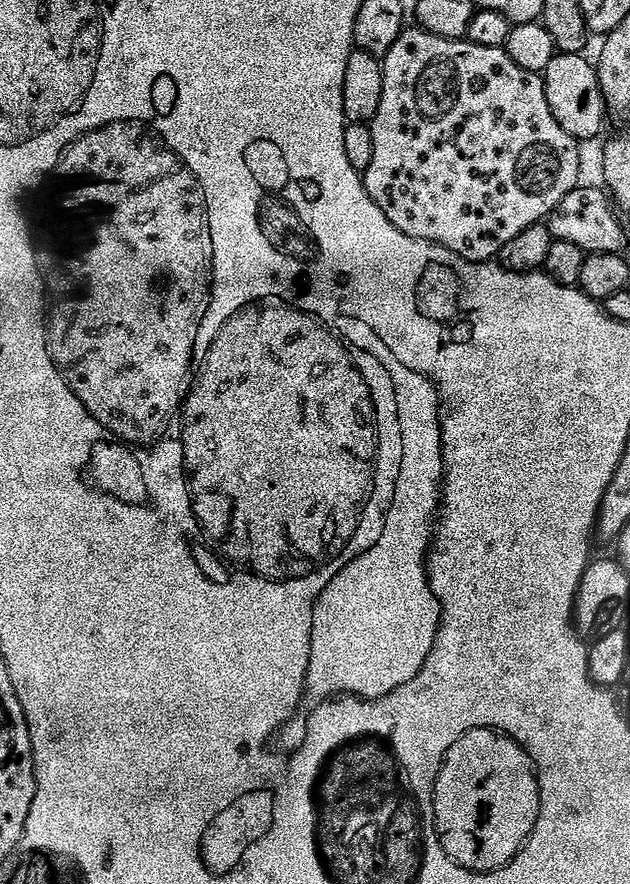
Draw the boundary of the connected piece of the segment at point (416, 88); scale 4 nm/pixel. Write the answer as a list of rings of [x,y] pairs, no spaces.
[[[419,26],[405,27],[401,32],[398,42],[394,42],[394,46],[390,46],[390,50],[382,57],[384,66],[384,77],[382,78],[382,106],[378,106],[378,114],[372,119],[370,125],[372,129],[372,137],[374,138],[374,159],[370,162],[368,169],[362,174],[364,185],[370,194],[370,198],[374,198],[374,202],[378,206],[378,210],[382,210],[382,214],[386,214],[386,218],[390,218],[390,222],[398,230],[402,230],[402,234],[406,234],[415,240],[425,240],[431,244],[442,246],[446,250],[450,250],[454,254],[458,254],[462,258],[466,258],[470,262],[479,264],[481,262],[492,262],[503,253],[506,246],[510,246],[510,242],[514,242],[514,238],[518,238],[518,234],[522,234],[530,226],[547,221],[553,210],[560,205],[562,198],[566,198],[566,194],[570,194],[581,183],[580,180],[580,148],[581,145],[570,134],[566,134],[566,130],[562,130],[562,126],[558,126],[558,122],[554,118],[554,114],[550,110],[550,102],[546,102],[546,90],[544,89],[543,75],[531,72],[530,70],[522,70],[518,66],[518,62],[514,62],[510,58],[510,54],[504,48],[491,48],[490,46],[478,46],[471,44],[467,38],[462,40],[447,40],[441,36],[435,36],[429,32],[424,32]]]

